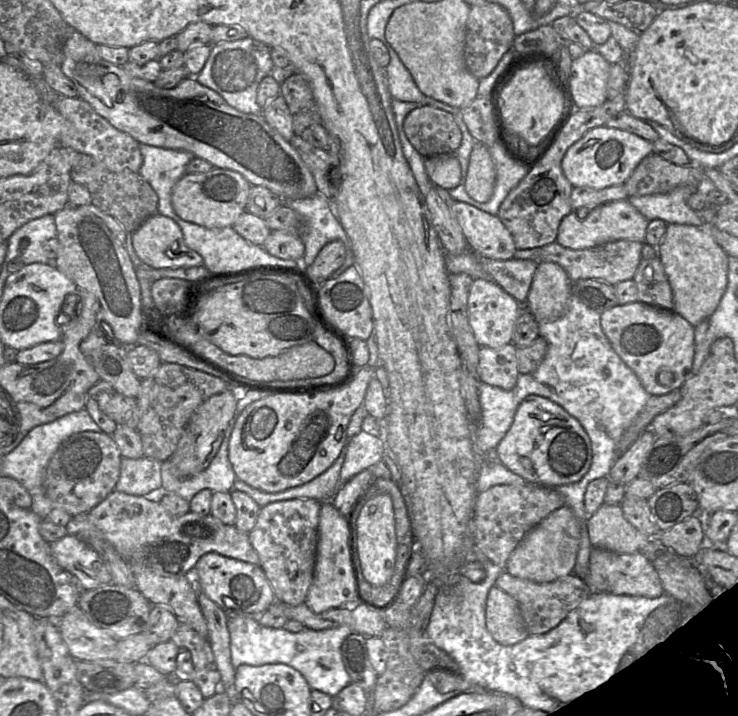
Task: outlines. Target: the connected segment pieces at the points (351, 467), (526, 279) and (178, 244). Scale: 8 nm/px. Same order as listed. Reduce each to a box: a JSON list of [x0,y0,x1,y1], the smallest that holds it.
[[338,431,386,488],[479,256,538,307],[132,213,203,269]]

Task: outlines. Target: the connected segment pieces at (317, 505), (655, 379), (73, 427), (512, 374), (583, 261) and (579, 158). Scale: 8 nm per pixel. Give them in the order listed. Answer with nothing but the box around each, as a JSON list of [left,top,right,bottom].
[[248,499,322,605],[601,302,694,395],[1,408,102,519],[478,343,519,390],[540,240,643,286],[561,125,652,189]]

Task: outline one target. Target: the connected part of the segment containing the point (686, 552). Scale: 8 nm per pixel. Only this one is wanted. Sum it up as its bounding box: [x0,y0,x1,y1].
[657,513,704,559]

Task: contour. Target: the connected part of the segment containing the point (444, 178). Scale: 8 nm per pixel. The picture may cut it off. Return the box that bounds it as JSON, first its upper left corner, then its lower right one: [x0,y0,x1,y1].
[424,153,461,191]

